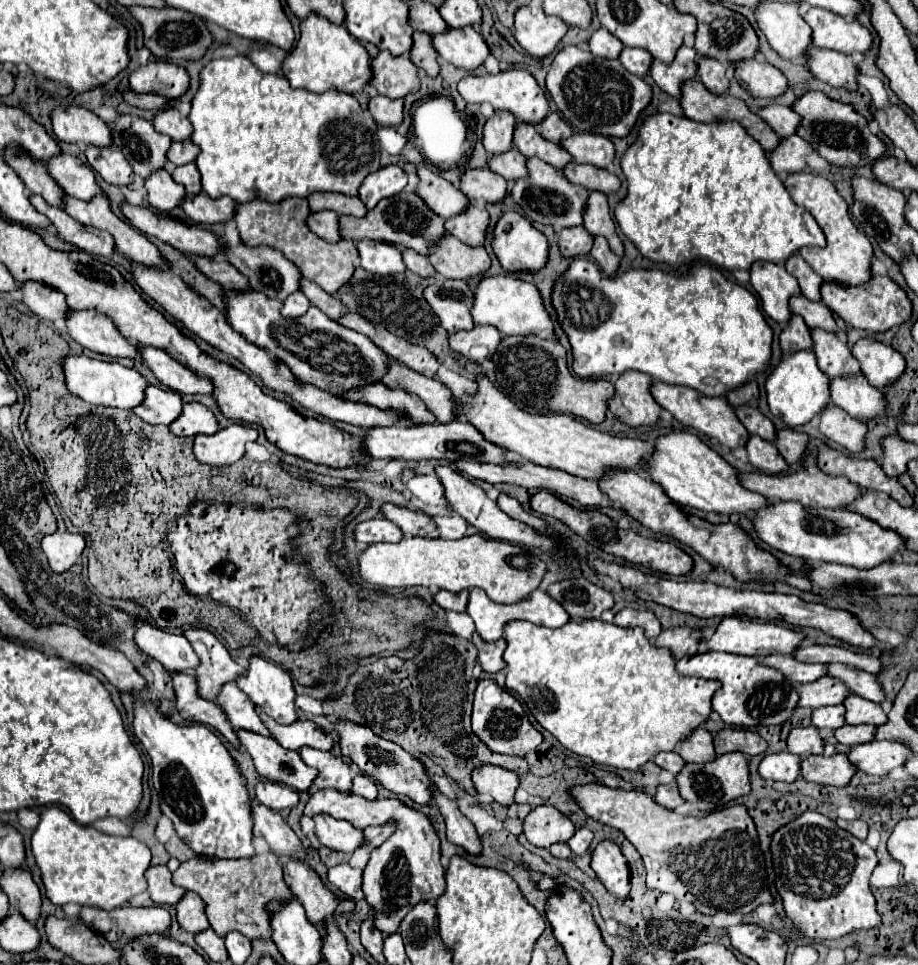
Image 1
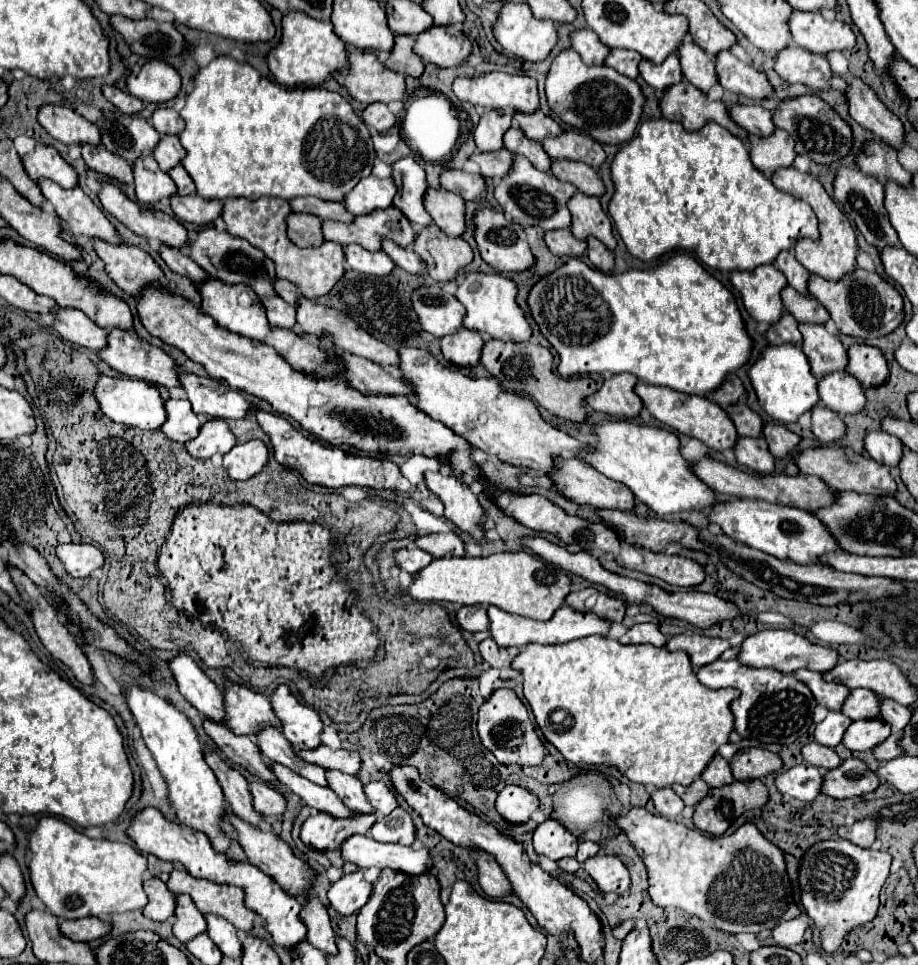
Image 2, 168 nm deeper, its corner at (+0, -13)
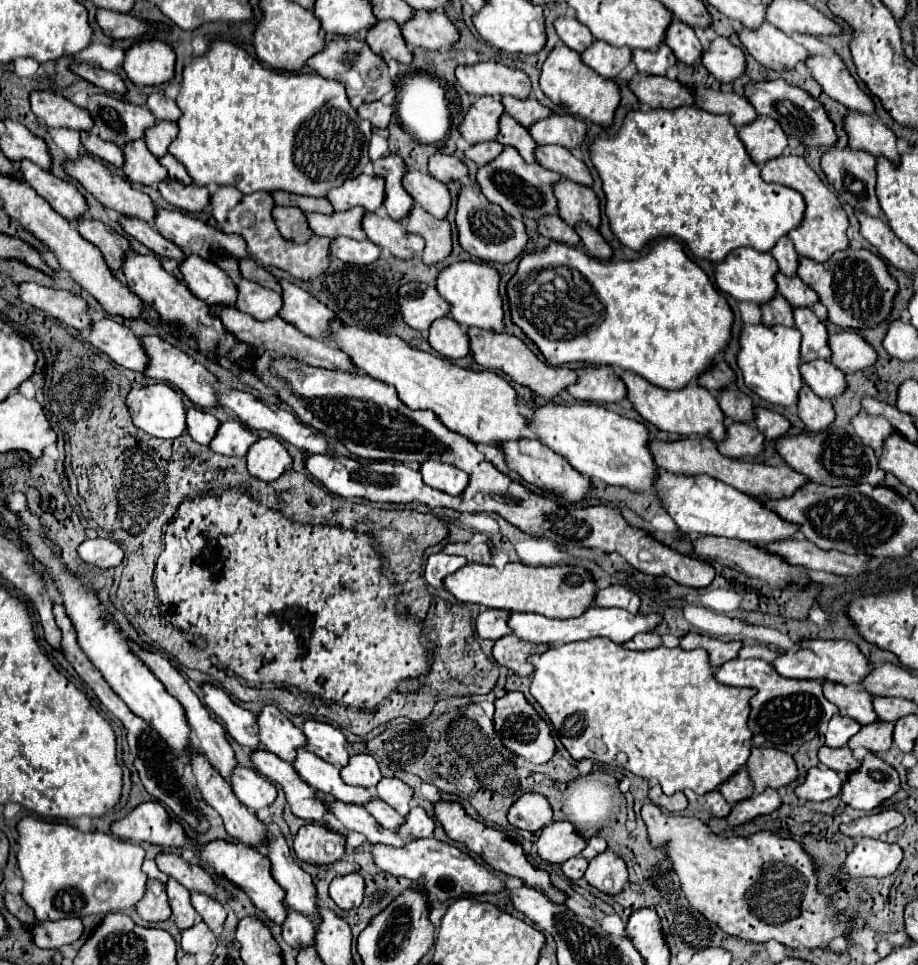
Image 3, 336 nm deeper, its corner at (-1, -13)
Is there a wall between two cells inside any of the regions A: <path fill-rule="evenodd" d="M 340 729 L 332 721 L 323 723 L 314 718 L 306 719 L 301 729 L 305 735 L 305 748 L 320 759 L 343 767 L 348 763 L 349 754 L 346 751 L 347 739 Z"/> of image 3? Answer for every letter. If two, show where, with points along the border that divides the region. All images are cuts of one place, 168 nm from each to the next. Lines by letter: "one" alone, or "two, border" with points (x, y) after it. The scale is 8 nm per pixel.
A: one

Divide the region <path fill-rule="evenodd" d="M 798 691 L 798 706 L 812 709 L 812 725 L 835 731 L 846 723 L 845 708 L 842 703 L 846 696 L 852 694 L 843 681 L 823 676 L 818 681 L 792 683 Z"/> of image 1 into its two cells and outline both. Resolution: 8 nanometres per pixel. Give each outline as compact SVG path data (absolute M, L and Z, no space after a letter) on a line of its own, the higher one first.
M823 676L818 681L803 683L792 683L794 690L798 691L798 706L800 708L819 708L830 705L839 705L844 702L846 696L852 694L843 681Z
M842 704L830 705L812 709L812 725L835 731L846 723L845 708Z

